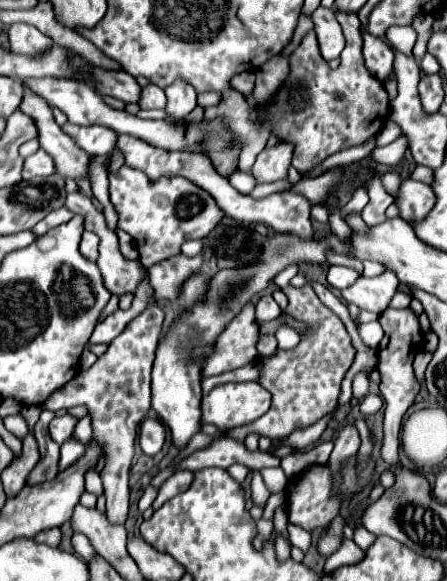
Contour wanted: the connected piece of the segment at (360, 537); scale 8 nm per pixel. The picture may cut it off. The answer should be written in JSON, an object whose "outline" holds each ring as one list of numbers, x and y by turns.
{"outline":[[361,525,355,529,355,537,353,537,353,541,355,541,355,545,359,547,359,549,367,549,373,541,375,541,375,535,369,535,369,531,365,531,365,529,361,529]]}

